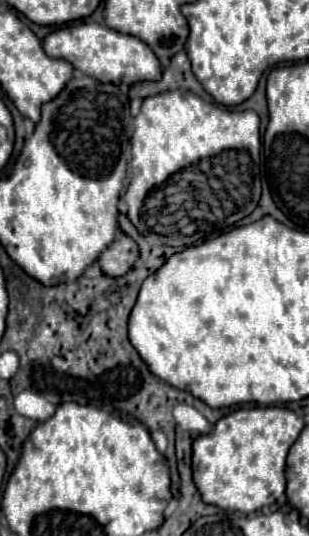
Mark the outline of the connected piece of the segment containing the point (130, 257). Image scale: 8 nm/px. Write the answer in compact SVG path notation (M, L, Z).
M118 234L112 246L108 246L108 250L102 250L98 264L106 276L116 278L116 276L124 276L134 266L136 260L138 260L136 242L126 234Z

